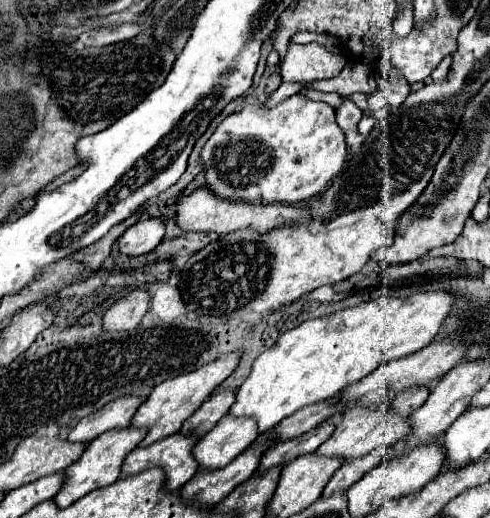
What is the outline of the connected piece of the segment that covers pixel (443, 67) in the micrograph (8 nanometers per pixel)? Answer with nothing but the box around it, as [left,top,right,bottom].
[431,54,452,81]

